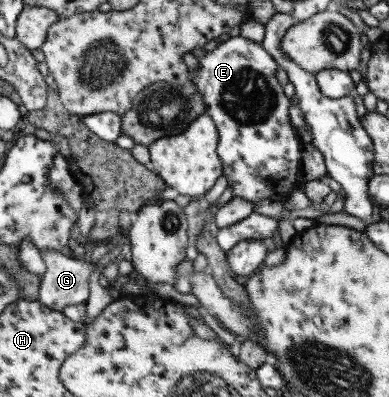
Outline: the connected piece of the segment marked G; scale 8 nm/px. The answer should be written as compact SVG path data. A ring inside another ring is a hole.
M57 251L39 252L40 257L47 268L40 281L37 299L49 309L61 312L63 307L75 306L84 303L89 297L87 285L88 277L93 271L94 264L89 264L83 260L63 256Z

